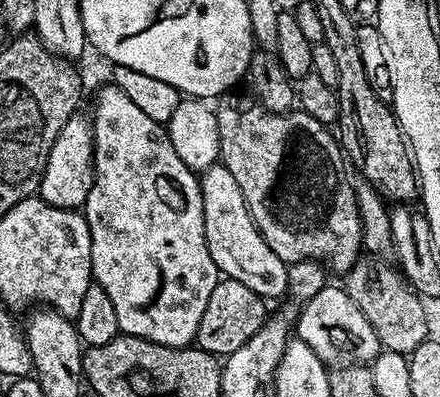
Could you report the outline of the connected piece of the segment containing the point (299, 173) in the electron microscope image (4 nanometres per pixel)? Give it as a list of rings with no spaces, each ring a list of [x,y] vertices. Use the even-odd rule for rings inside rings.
[[[253,104],[253,106],[224,106],[216,110],[216,119],[218,120],[218,132],[220,133],[219,161],[228,169],[230,176],[234,176],[234,180],[238,180],[238,188],[242,188],[246,208],[250,208],[250,216],[254,220],[254,224],[258,224],[258,232],[262,232],[262,240],[266,240],[266,244],[270,244],[271,250],[284,262],[291,264],[305,260],[319,260],[331,273],[333,270],[334,273],[340,274],[340,276],[347,275],[357,258],[361,257],[363,228],[360,223],[354,188],[351,187],[350,174],[349,171],[344,171],[346,158],[342,153],[341,143],[334,137],[333,131],[318,120],[314,120],[314,116],[304,113],[299,108],[293,110],[290,114],[275,114],[259,104]]]

